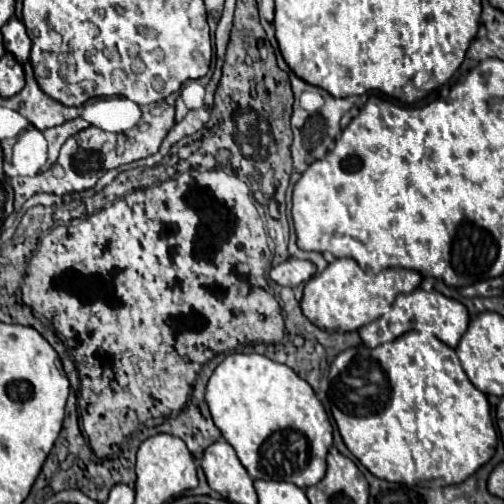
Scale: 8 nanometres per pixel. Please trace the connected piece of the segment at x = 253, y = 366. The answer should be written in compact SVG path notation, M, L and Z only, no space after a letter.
M229 354L211 374L205 392L215 426L223 438L235 448L241 464L249 476L261 480L285 480L299 488L317 484L325 474L325 456L333 444L333 428L323 404L317 400L313 388L299 378L289 366L279 364L261 354Z

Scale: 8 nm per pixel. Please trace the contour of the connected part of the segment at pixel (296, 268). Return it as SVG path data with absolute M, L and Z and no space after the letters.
M289 258L273 266L269 272L271 280L275 280L281 286L291 286L291 288L305 284L313 274L315 274L315 264L309 260L297 260L297 258Z

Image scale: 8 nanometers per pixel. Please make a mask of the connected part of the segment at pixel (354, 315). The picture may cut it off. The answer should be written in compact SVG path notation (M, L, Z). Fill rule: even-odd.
M337 258L321 274L313 276L305 284L301 310L321 330L351 332L379 318L383 314L383 308L393 304L397 294L419 288L421 280L423 276L417 270L407 268L387 268L379 274L369 276L359 268L359 264L353 258Z

